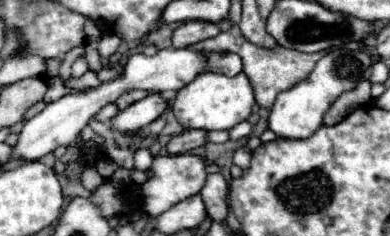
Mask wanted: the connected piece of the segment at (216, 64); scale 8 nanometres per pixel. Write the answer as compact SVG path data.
M206 54L212 72L222 72L226 76L238 76L242 72L242 58L238 54Z

